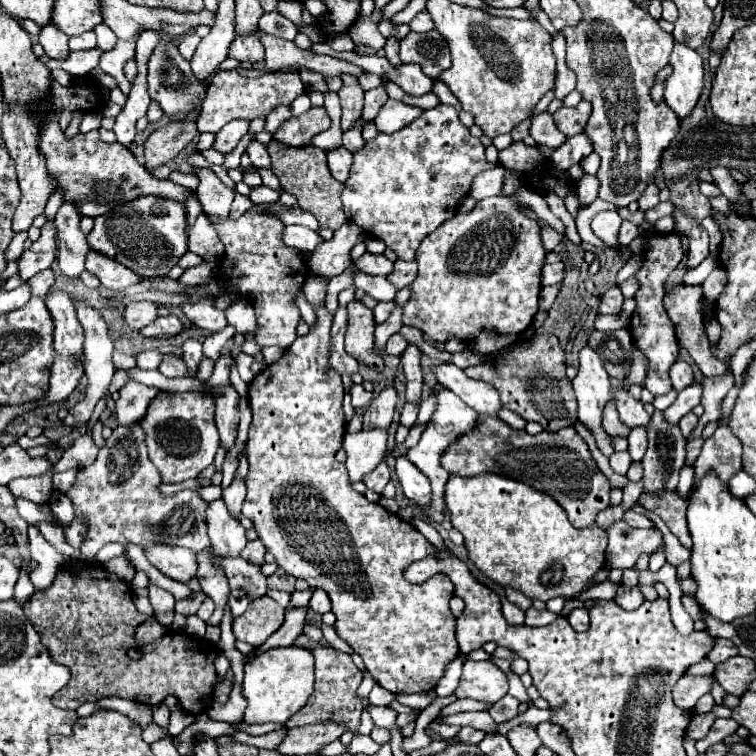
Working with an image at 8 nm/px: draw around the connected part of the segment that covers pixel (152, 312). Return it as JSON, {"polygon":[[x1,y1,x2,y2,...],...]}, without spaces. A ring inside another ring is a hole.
{"polygon":[[136,302,126,306,124,320,132,330,142,330,158,318,158,306,154,302]]}

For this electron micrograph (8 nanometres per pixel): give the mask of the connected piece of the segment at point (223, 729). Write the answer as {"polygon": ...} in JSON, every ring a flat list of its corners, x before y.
{"polygon":[[200,714,200,716,196,716,196,722,194,722,192,726,188,726,188,728,178,736,178,740,194,742,194,734,196,734,196,732,206,734,208,738,218,738,218,736,222,736,222,734,234,734,236,730,238,730,236,724,214,722,214,720,210,720,206,714]]}

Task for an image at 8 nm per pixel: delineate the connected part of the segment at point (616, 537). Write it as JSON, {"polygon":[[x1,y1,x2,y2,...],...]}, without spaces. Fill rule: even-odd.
{"polygon":[[624,520,614,522,608,528,608,550,606,550,606,568,634,568,640,554,652,554,662,544,660,530,642,530,642,528,630,528]]}

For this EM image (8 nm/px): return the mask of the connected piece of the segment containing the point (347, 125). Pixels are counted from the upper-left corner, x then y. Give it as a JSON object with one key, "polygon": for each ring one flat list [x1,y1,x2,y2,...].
{"polygon":[[342,74,344,86,338,92,340,96,340,104,342,104,342,132,350,130,362,116,362,104,364,104,364,90,358,84,358,78,350,76,350,74]]}

